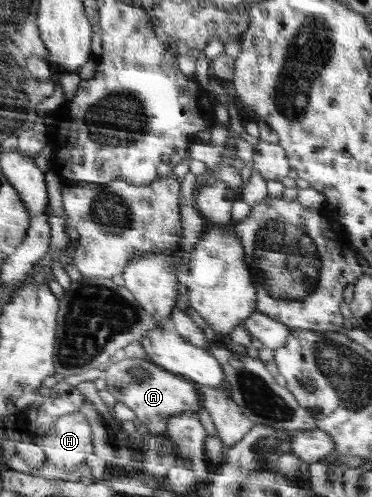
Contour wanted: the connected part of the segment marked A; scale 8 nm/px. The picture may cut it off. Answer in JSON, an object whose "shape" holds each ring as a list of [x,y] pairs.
{"shape":[[[125,358],[117,364],[110,364],[102,374],[106,388],[116,402],[133,409],[136,418],[147,426],[152,435],[167,436],[169,418],[188,410],[201,412],[203,402],[197,384],[190,379],[165,371],[159,364],[146,358]]]}

